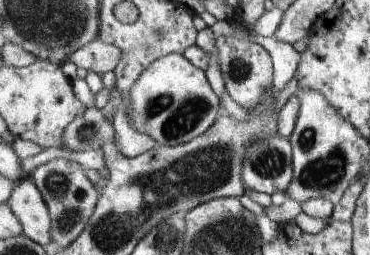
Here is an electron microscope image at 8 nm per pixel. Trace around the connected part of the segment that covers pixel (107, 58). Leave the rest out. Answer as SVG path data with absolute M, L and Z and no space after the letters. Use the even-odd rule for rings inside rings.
M96 38L92 43L87 43L85 47L81 47L69 55L69 58L65 59L65 63L67 61L101 77L108 71L115 72L119 61L121 61L121 49Z

